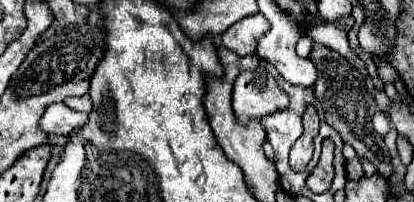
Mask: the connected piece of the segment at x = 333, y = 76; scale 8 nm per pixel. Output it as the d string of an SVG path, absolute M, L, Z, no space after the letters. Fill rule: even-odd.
M313 45L313 51L309 59L319 67L319 79L313 87L317 99L323 103L325 119L327 123L343 137L345 143L349 143L359 157L371 161L377 167L377 173L383 177L393 177L393 163L387 145L383 143L381 135L375 135L375 129L371 125L371 117L377 111L375 99L373 99L373 83L367 79L361 71L357 71L343 55L337 51L325 47L325 45Z

